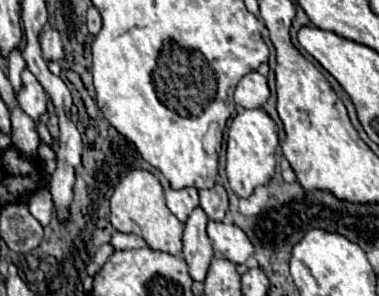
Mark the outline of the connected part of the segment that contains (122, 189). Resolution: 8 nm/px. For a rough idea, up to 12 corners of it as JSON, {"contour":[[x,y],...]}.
{"contour":[[133,169],[114,187],[110,223],[180,255],[182,223],[158,177]]}

